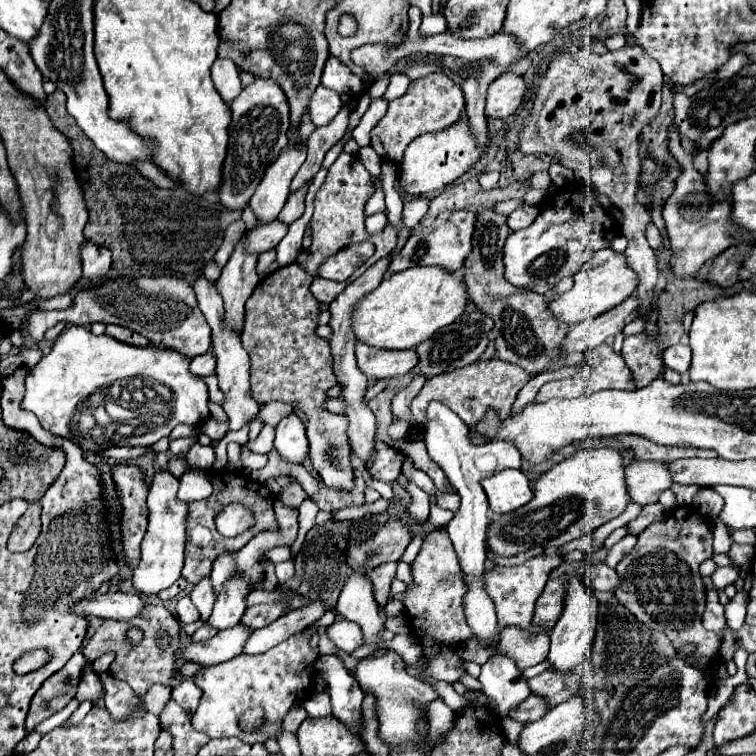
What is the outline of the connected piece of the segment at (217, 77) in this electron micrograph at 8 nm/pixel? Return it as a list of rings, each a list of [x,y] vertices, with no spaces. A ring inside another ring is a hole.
[[[216,59],[214,65],[212,65],[212,81],[214,81],[214,87],[216,91],[224,97],[226,103],[232,103],[240,91],[242,91],[242,85],[240,85],[240,77],[238,77],[238,67],[228,61],[228,59]]]

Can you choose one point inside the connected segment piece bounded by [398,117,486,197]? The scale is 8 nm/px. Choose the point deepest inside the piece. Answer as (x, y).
(434, 160)

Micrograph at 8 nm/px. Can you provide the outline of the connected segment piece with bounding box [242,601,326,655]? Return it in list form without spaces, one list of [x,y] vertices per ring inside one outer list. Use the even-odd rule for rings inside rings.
[[[314,601],[314,603],[310,603],[310,605],[302,607],[302,609],[284,613],[282,617],[278,617],[270,625],[266,625],[262,629],[256,629],[248,637],[242,653],[246,653],[246,655],[260,655],[260,653],[276,647],[278,643],[286,641],[294,633],[310,627],[314,621],[318,621],[322,617],[324,611],[326,611],[326,607],[320,601]]]

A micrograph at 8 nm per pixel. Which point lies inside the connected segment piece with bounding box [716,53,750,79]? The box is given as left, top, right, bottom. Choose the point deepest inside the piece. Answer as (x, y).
(736, 62)

